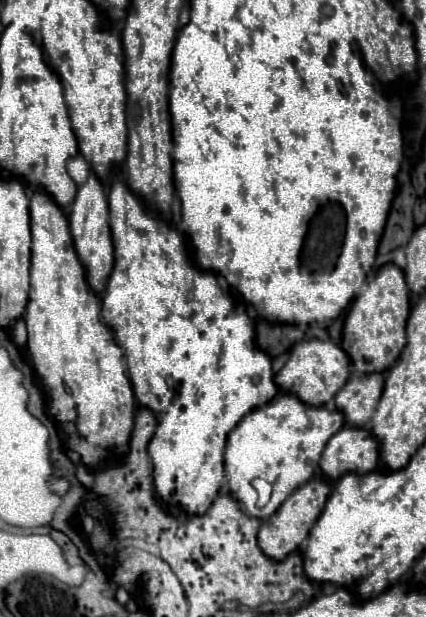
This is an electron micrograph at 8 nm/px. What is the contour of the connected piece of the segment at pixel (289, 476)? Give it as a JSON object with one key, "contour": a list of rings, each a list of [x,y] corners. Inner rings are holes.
{"contour":[[[291,394],[281,396],[271,406],[261,406],[249,412],[229,434],[225,446],[225,468],[231,494],[253,518],[269,518],[273,510],[277,510],[277,506],[281,506],[281,502],[293,494],[293,490],[313,478],[329,438],[343,426],[345,418],[341,412],[327,410],[325,406],[307,406]],[[253,478],[265,478],[273,486],[271,500],[265,508],[255,508],[255,490],[251,486]]]}

